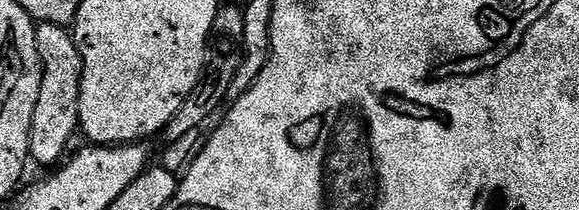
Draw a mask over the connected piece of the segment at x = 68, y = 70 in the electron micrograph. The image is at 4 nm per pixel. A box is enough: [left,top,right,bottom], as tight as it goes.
[29,23,83,168]

